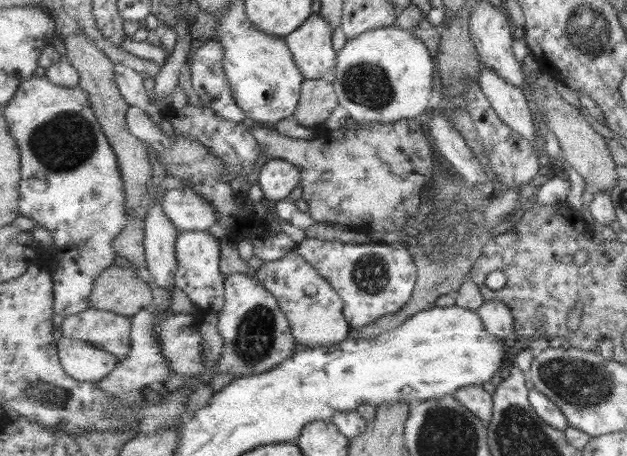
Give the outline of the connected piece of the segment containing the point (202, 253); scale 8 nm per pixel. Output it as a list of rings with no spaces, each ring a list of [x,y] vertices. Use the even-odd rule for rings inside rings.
[[[183,231],[176,242],[178,269],[176,286],[185,292],[194,305],[217,316],[226,304],[226,276],[221,272],[222,244],[207,231]]]

